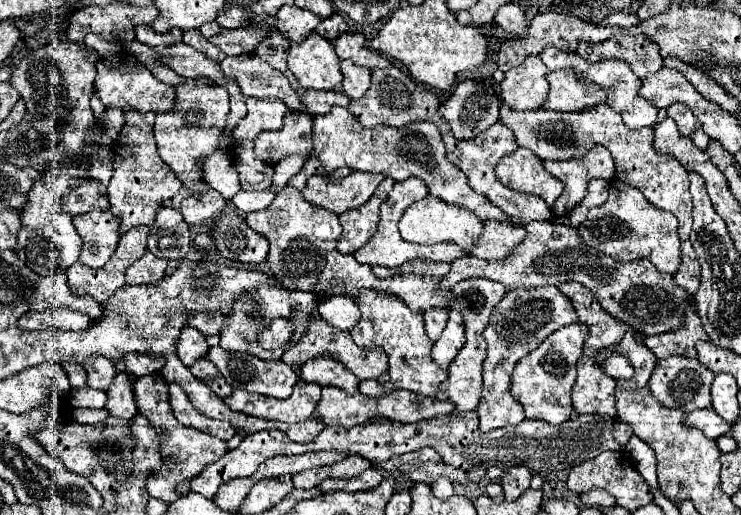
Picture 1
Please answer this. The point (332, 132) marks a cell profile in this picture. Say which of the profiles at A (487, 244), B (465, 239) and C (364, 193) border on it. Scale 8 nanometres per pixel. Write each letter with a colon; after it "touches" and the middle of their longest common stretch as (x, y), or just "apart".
A: touches (498, 220)
B: touches (456, 205)
C: touches (370, 171)

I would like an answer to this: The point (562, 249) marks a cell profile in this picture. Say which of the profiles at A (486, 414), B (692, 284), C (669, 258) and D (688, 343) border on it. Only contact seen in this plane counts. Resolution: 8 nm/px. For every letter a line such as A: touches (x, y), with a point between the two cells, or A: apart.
A: touches (533, 287)
B: touches (682, 287)
C: touches (617, 259)
D: touches (673, 329)

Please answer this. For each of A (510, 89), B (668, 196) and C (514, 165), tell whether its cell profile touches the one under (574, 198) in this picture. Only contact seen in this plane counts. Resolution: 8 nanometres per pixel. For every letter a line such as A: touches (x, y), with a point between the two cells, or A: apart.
A: apart
B: touches (585, 153)
C: touches (554, 177)

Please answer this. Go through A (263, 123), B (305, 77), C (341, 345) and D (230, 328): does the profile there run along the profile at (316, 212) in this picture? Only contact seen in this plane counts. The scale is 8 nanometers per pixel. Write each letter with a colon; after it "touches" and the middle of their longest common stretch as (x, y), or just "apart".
A: apart
B: apart
C: apart
D: touches (296, 289)

